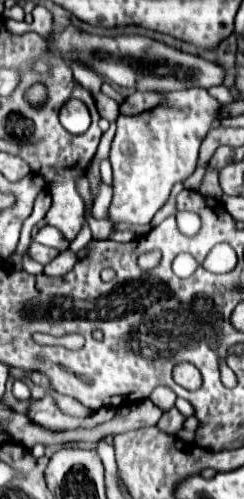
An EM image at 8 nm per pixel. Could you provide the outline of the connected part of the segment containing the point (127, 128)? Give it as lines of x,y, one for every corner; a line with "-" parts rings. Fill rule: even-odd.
186,88
170,92
166,100
162,100
158,106
140,112
136,116
118,116
118,132
112,140
112,148
109,152
109,161
112,167
112,204
108,208
110,222
130,222
130,224
148,224
154,214
162,208
162,204
168,200
172,188
176,182
186,180
198,160
198,148
204,140
204,136
210,130
212,118
218,116
220,102
214,100
206,90
202,88

